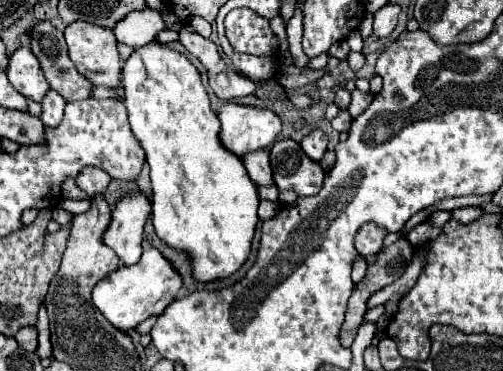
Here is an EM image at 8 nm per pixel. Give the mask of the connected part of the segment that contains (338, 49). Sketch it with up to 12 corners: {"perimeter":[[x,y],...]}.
{"perimeter":[[345,40],[329,49],[329,54],[341,62],[347,60],[350,47]]}

